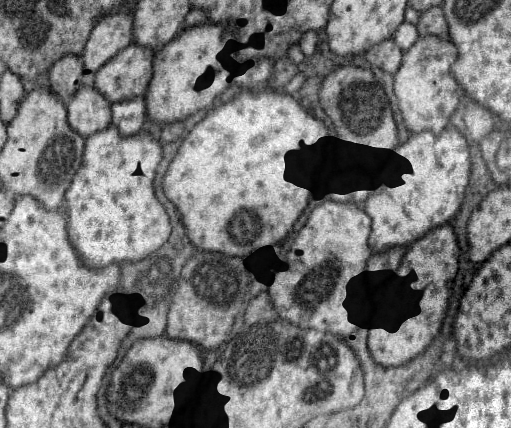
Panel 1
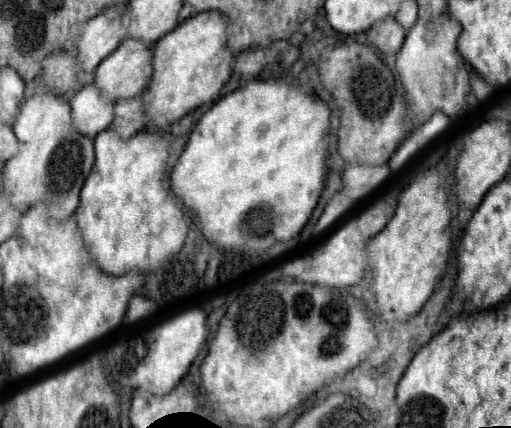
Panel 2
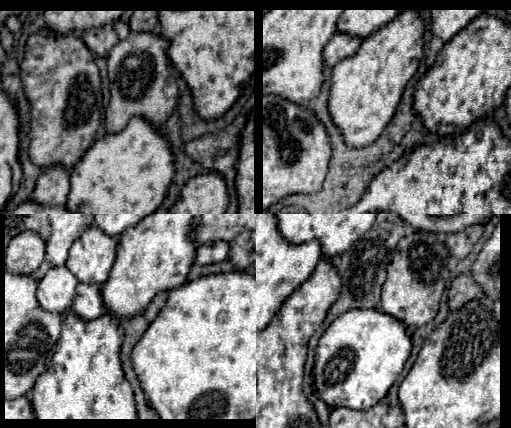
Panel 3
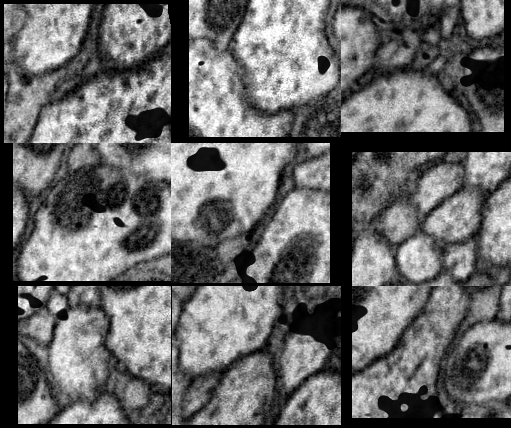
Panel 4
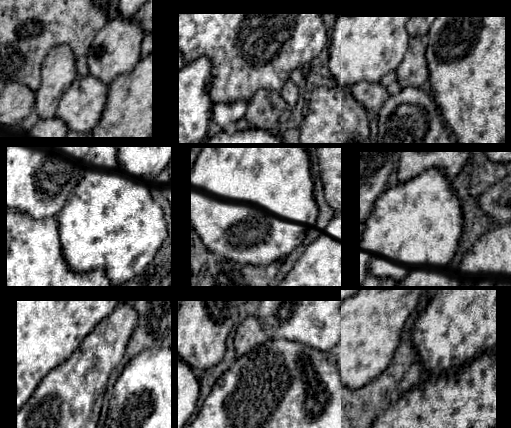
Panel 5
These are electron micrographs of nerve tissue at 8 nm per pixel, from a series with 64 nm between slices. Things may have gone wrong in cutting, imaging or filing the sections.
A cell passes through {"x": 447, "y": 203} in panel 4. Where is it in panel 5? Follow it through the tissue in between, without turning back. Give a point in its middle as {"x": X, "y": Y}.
{"x": 81, "y": 107}

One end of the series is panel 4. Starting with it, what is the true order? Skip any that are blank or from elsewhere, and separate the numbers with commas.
4, 1, 2, 3, 5

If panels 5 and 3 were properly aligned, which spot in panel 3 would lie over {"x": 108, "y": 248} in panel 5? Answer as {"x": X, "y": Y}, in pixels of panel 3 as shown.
{"x": 316, "y": 227}

